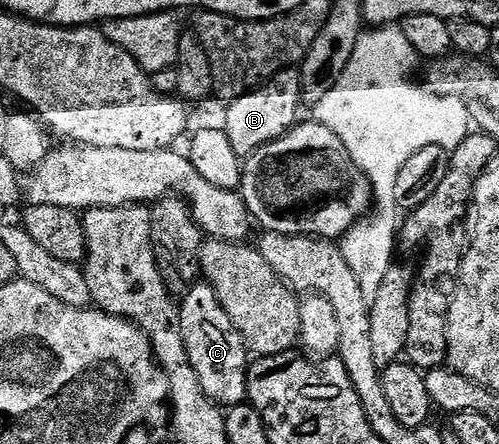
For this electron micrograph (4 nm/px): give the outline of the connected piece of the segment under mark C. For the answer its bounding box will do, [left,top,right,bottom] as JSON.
[178,280,249,408]

